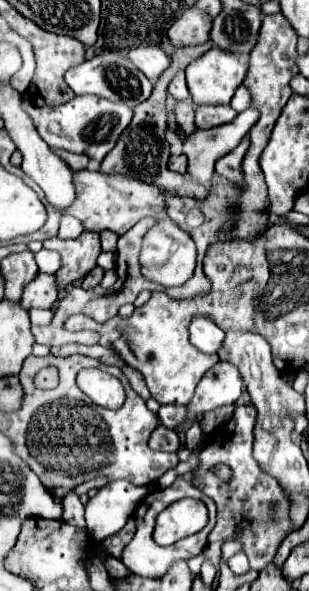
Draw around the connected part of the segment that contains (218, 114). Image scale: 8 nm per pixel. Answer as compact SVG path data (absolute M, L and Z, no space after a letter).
M227 104L227 106L197 106L195 114L195 124L197 128L215 128L221 124L231 122L237 116L237 112Z

